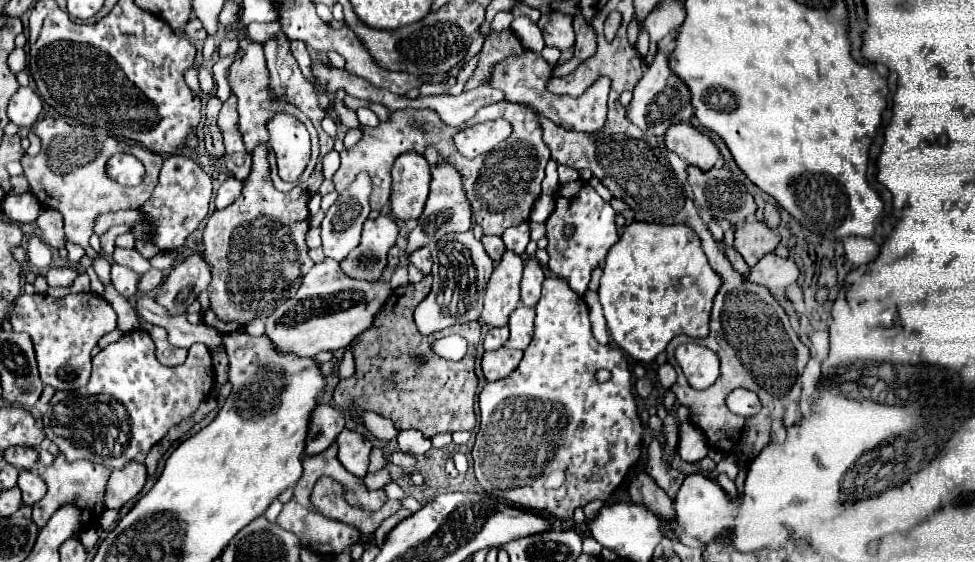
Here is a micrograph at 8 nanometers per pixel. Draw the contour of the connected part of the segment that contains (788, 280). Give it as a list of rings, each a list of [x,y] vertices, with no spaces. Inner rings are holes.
[[[775,253],[765,255],[747,275],[747,281],[759,283],[771,291],[787,289],[799,277],[799,269],[793,259],[781,259]]]

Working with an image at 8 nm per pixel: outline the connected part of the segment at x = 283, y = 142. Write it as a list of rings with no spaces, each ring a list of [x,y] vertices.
[[[279,113],[269,121],[269,133],[281,179],[297,181],[311,157],[311,139],[305,125],[293,115]]]

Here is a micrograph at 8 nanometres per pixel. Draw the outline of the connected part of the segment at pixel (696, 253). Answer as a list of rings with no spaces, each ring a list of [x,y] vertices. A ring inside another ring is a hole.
[[[631,223],[607,253],[599,301],[613,341],[635,361],[653,363],[673,337],[709,335],[709,313],[719,287],[721,277],[707,263],[693,229]]]

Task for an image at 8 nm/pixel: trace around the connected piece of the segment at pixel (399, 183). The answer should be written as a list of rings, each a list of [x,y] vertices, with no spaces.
[[[403,153],[393,165],[391,211],[397,219],[419,219],[429,195],[431,171],[421,153]]]

